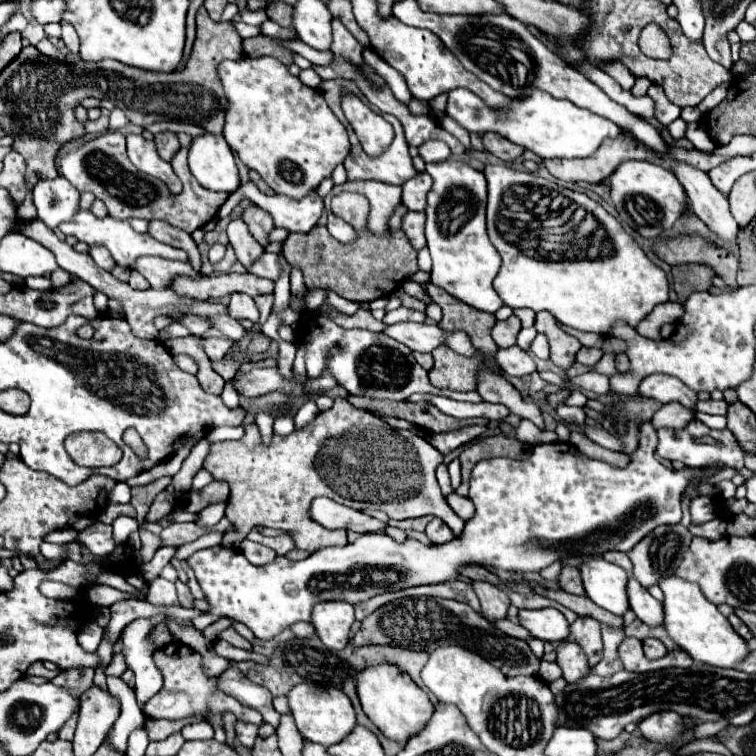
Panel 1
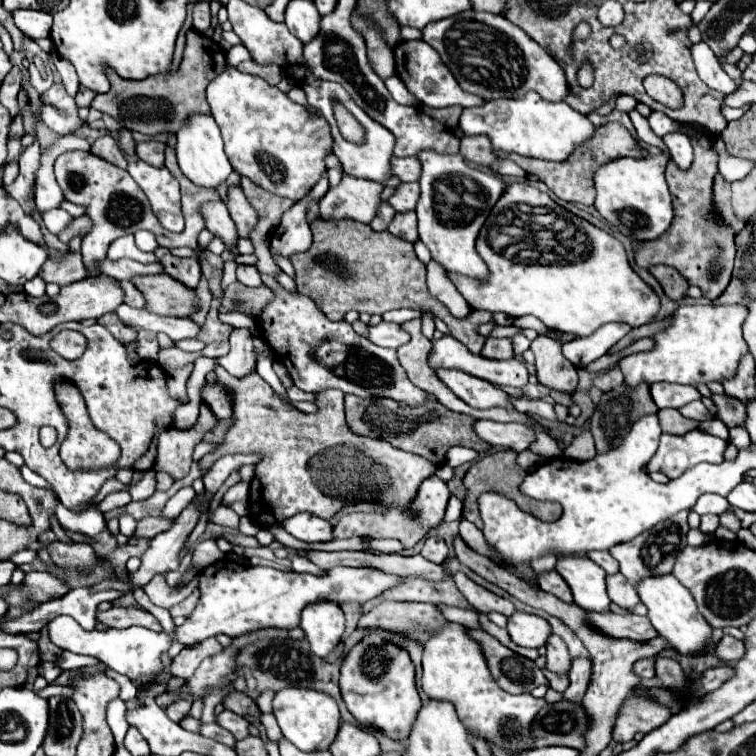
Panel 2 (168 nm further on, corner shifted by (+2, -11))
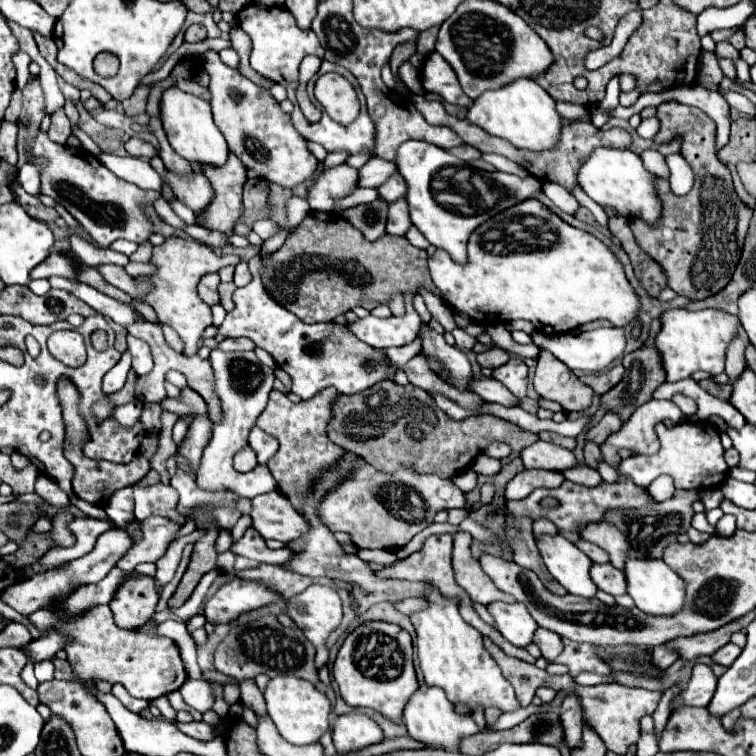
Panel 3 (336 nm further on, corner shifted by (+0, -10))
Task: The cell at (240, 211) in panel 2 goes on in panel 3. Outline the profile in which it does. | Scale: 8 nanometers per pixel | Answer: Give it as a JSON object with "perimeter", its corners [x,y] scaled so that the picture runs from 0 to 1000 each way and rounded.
{"perimeter":[[[303,204],[300,220],[269,220],[269,225],[279,246],[284,249],[284,267],[279,267],[279,272],[274,275],[274,302],[308,307],[311,294],[321,286],[319,251],[327,238],[327,222],[308,204]]]}

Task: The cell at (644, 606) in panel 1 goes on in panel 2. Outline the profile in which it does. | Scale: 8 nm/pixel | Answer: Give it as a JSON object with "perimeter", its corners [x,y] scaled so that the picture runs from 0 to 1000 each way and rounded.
{"perimeter":[[[821,758],[816,761],[803,761],[803,784],[806,784],[806,792],[827,806],[837,803],[845,798],[845,787],[840,782],[840,774],[832,771]]]}

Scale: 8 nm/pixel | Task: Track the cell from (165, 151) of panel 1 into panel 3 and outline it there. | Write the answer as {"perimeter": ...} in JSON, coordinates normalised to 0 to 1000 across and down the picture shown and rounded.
{"perimeter":[[[171,183],[165,188],[165,198],[173,204],[173,206],[181,206],[181,209],[202,209],[208,206],[208,198],[205,193],[200,193],[197,188],[187,185],[187,183]]]}

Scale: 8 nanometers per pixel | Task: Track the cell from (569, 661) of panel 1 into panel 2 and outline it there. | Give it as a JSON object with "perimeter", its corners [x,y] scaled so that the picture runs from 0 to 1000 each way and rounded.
{"perimeter":[[[726,840],[721,858],[724,858],[724,866],[721,866],[724,885],[731,890],[750,890],[755,882],[755,869],[753,869],[753,858],[745,851],[745,845],[737,840]]]}

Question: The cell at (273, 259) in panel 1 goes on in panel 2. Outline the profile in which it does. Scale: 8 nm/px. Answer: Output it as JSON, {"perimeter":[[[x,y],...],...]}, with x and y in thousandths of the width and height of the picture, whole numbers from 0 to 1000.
{"perimeter":[[[316,351],[313,353],[313,372],[327,377],[327,380],[343,380],[345,377],[345,366],[337,351]]]}

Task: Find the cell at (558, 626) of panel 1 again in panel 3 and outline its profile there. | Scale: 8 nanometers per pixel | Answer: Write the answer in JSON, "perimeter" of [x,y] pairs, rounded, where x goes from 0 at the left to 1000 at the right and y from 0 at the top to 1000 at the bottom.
{"perimeter":[[[652,796],[644,802],[647,810],[655,817],[655,831],[681,854],[700,854],[705,849],[705,839],[713,831],[702,812],[697,812],[697,804],[687,796],[668,799],[668,796]]]}

